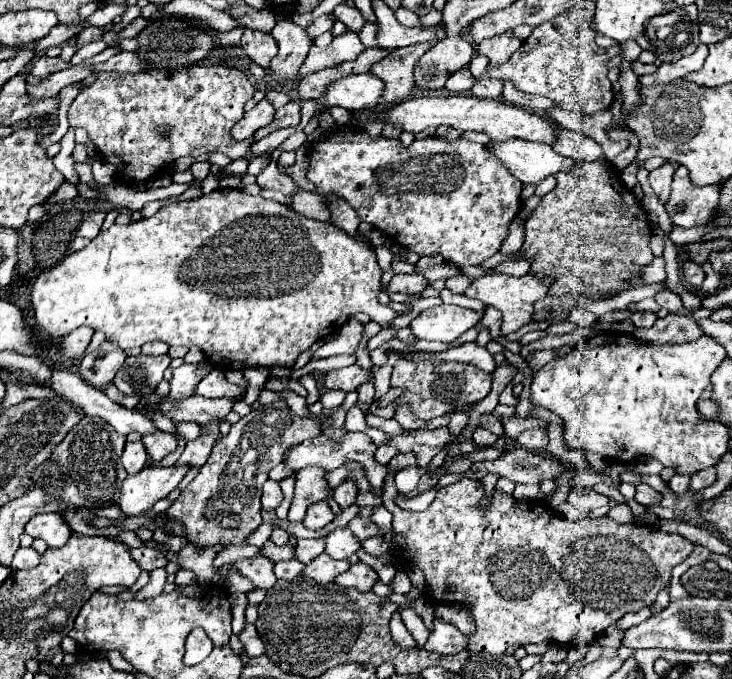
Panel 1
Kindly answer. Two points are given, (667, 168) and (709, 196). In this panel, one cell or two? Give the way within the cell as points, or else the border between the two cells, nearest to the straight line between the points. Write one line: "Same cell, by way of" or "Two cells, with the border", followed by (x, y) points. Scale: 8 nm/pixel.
Two cells, with the border (665, 205), (670, 200), (670, 195), (672, 192), (672, 181), (676, 169)

